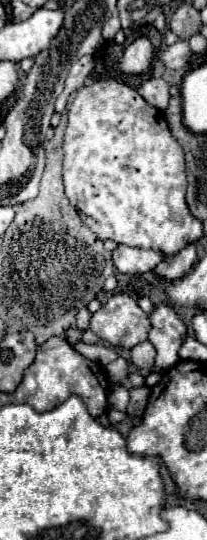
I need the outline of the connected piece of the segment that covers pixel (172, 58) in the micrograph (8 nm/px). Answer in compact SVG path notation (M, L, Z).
M179 40L179 42L175 42L175 44L165 48L165 52L161 56L161 62L167 68L177 70L177 68L183 68L189 62L189 56L191 56L191 50L189 50L187 40Z

